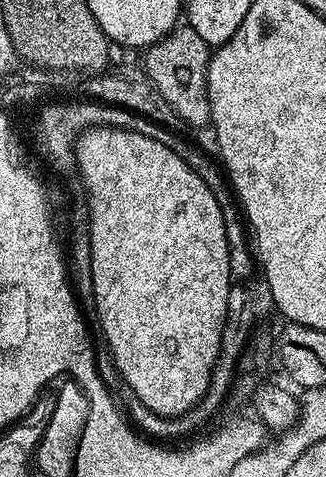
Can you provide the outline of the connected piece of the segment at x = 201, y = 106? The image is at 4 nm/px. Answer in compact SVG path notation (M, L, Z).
M188 24L174 28L167 36L163 36L154 46L144 51L145 69L143 74L149 79L159 95L174 110L178 119L189 126L210 125L211 104L207 92L207 72L211 48Z

